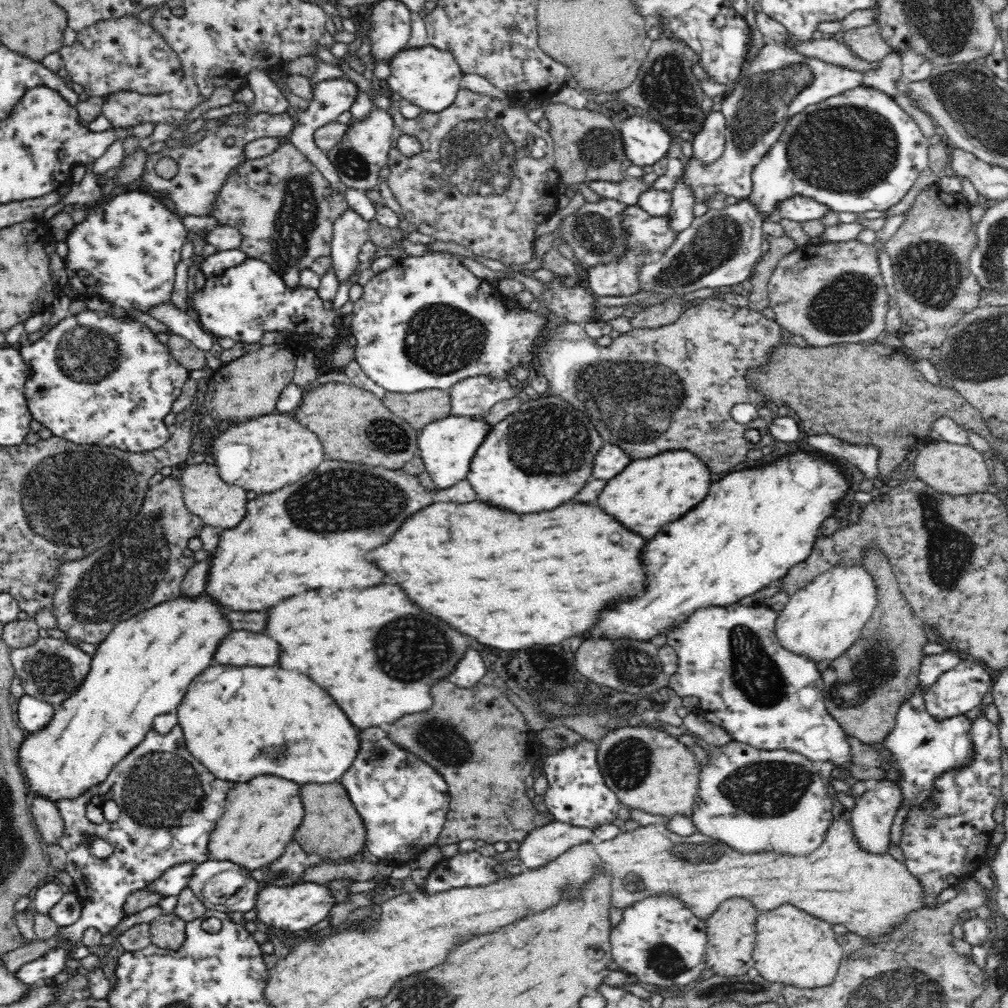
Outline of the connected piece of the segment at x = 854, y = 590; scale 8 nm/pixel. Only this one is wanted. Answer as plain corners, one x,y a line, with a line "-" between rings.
838,565
827,571
805,588
792,593
774,622
777,642
786,651
808,657
816,664
823,660
830,664
842,656
860,636
863,625
872,618
877,606
874,578
863,566

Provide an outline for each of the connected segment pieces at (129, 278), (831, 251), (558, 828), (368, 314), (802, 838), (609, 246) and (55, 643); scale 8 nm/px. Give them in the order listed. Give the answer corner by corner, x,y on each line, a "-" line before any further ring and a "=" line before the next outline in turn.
133,186
116,191
106,202
98,206
84,208
85,218
74,224
65,240
68,246
68,254
64,258
67,282
74,291
76,300
88,298
104,300
110,305
110,310
106,313
122,321
136,321
133,315
135,311
151,315
156,307
172,303
177,266
182,261
181,252
188,240
188,230
169,201
146,188
142,191
=
857,238
849,242
838,242
838,244
822,243
822,244
808,244
804,247
797,247
794,251
787,254
778,262
771,272
770,280
768,282
768,296
769,306
776,313
775,321
786,328
791,334
798,334
806,340
808,345
812,346
830,346
830,344
844,344
844,343
863,343
873,342
880,338
884,330
884,320
886,320
886,313
890,308
890,294
886,289
886,284
882,279
880,271
880,263
878,263
878,252
873,244
864,244
=
552,820
525,836
519,843
517,858
522,860
524,869
536,869
558,858
568,848
591,841
595,841
592,829
=
448,251
443,253
432,253
419,257
410,257
396,260
392,266
381,274
374,275
364,286
362,296
353,301
353,315
351,316
351,327
347,334
355,346
354,359
360,364
368,378
371,378
378,386
386,388
387,392
398,392
409,394
425,391
428,388
449,390
454,384
468,377
474,376
497,376
506,378
508,372
516,368
516,364
527,364
530,366
532,351
536,340
540,338
540,332
546,329
546,324
552,322
550,316
540,316
537,311
523,309
512,299
512,296
504,295
496,284
488,283
484,278
478,278
468,267
460,263
456,257
452,257
=
735,740
722,746
710,746
706,754
706,764
698,761
700,774
697,802
690,814
696,832
722,841
726,846
744,854
769,852
806,856
824,842
839,811
836,800
828,793
812,760
792,750
765,751
=
604,199
584,202
572,214
562,218
560,224
561,239
570,246
574,256
588,266
606,264
625,252
626,237
622,231
620,214
626,205
614,199
=
50,636
40,637
26,648
11,648
11,659
15,675
23,680
26,694
56,706
68,700
82,686
89,675
93,657
78,646

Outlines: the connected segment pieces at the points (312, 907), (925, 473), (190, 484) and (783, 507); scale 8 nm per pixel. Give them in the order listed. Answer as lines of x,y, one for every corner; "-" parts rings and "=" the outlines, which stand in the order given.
304,881
292,886
270,885
257,894
255,902
258,919
268,926
284,931
296,932
313,928
322,920
326,920
330,909
336,904
334,895
326,884
=
931,441
918,452
914,460
914,474
916,480
920,480
940,494
966,496
992,490
993,474
990,465
986,456
976,452
971,445
=
205,462
194,463
192,466
182,465
177,472
186,508
190,513
200,517
205,525
226,530
236,528
242,522
247,512
246,490
226,484
219,476
215,465
211,466
=
800,452
782,456
762,468
734,472
714,482
702,504
698,504
674,524
662,528
662,532
646,544
642,552
642,562
648,574
646,594
638,600
606,608
606,612
602,612
602,620
598,622
598,630
602,630
602,636
606,638
624,636
648,640
656,634
664,635
664,632
680,624
686,616
690,616
690,612
698,608
734,604
772,582
784,579
793,566
804,562
811,555
816,538
820,536
822,522
840,514
838,500
843,500
846,490
851,488
849,480
851,478
846,480
842,470
830,460

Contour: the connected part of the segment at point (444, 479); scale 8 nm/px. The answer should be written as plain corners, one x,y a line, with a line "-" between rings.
451,414
442,420
428,423
419,431
419,454
426,464
426,471
434,479
435,488
448,488
466,479
470,471
470,463
493,426
494,424
483,419
483,415
454,416

